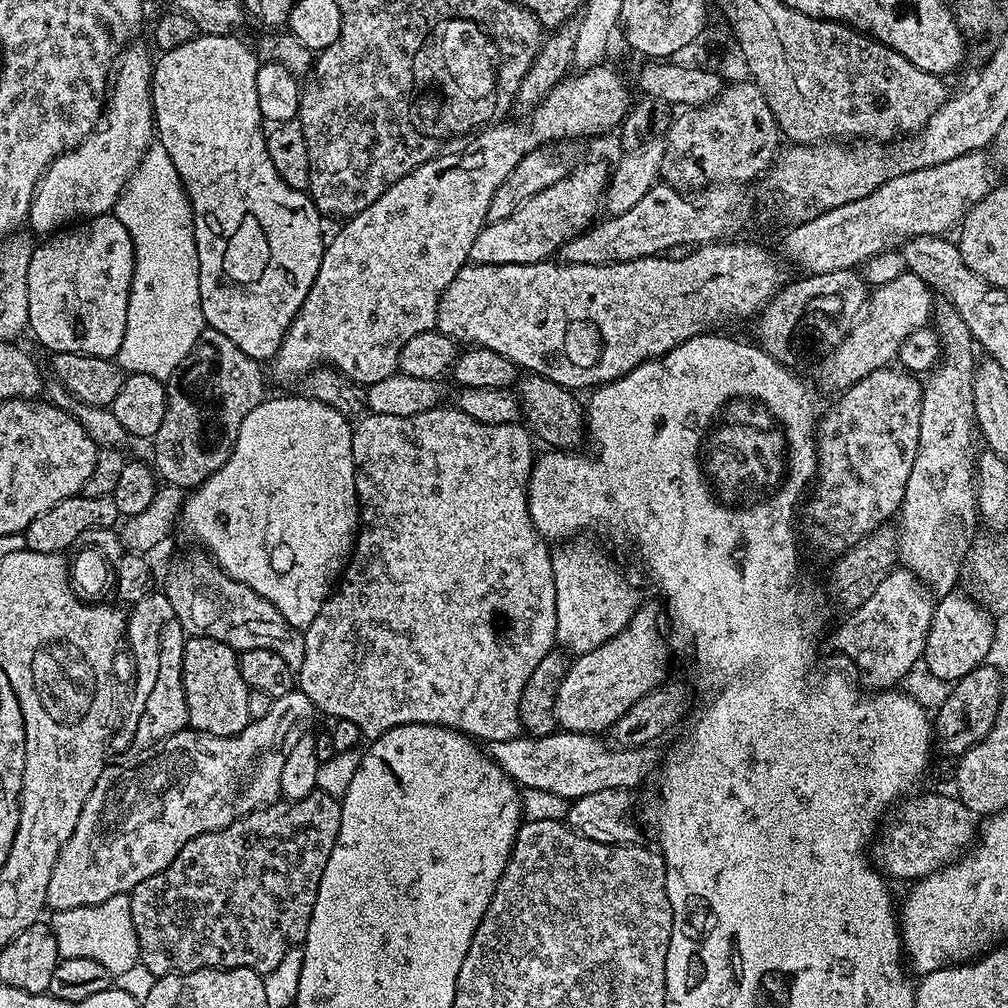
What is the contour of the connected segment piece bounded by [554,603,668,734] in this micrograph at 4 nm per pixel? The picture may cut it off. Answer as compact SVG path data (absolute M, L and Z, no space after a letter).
M645 603L614 638L589 652L579 653L567 665L554 705L555 723L565 732L604 734L638 698L665 683L668 672L668 644L659 632L662 612Z

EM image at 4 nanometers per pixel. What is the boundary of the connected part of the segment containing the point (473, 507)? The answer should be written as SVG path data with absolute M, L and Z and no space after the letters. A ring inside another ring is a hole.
M437 406L426 410L424 413L414 414L410 417L394 417L389 414L371 413L365 414L352 430L352 453L354 454L354 470L356 471L356 501L360 503L360 526L356 533L356 546L352 549L352 559L348 567L344 569L342 579L333 588L328 601L318 610L318 618L310 622L308 628L303 629L305 655L302 658L302 666L298 669L298 688L310 698L313 709L317 713L325 712L331 718L339 718L346 722L354 722L358 726L361 737L375 738L381 736L386 730L403 724L440 724L443 728L455 728L466 736L475 738L480 742L506 742L521 735L520 715L518 714L518 702L522 698L522 690L526 682L530 682L530 674L538 667L538 662L546 658L546 654L553 651L556 644L556 595L554 594L554 570L552 569L552 552L543 536L536 532L534 522L530 518L528 509L528 479L532 476L532 442L534 436L523 423L517 422L506 426L486 426L482 422L474 422L459 408L455 406Z

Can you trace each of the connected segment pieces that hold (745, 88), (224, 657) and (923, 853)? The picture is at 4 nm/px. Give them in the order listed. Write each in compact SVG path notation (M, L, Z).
M744 78L741 84L723 89L716 99L697 108L684 108L673 119L662 143L663 183L685 194L701 188L744 186L755 176L763 177L771 169L782 148L782 133L762 90Z
M190 636L185 639L182 654L182 686L186 694L189 729L211 736L233 736L250 723L250 709L246 703L250 690L246 682L242 682L242 670L238 670L239 661L236 649L226 646L226 642L218 642L216 638L205 636Z
M932 792L921 800L916 799L905 799L895 809L900 820L893 824L885 823L870 848L871 863L893 881L915 882L939 868L955 864L972 847L978 836L977 817L955 795L939 796Z

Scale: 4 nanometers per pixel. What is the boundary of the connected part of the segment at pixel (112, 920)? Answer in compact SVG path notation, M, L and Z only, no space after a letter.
M127 895L106 898L106 902L98 902L94 906L52 912L50 918L60 959L90 958L106 966L106 970L110 970L116 978L140 964L138 934L134 934L134 918L130 914L130 899Z

